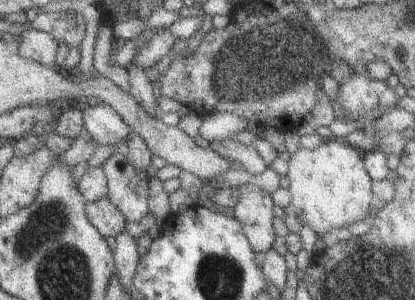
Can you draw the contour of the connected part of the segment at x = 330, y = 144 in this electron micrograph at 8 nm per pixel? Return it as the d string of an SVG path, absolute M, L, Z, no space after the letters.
M342 138L325 139L313 150L300 147L296 149L287 161L286 176L289 179L287 190L290 194L288 213L295 215L302 225L309 226L318 237L330 230L347 229L359 220L366 221L369 205L375 202L370 189L372 180L365 172L361 156Z

